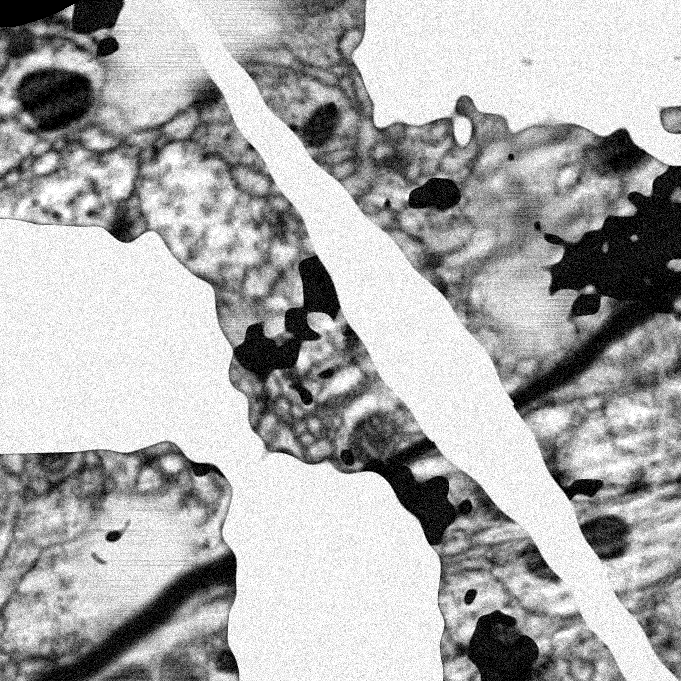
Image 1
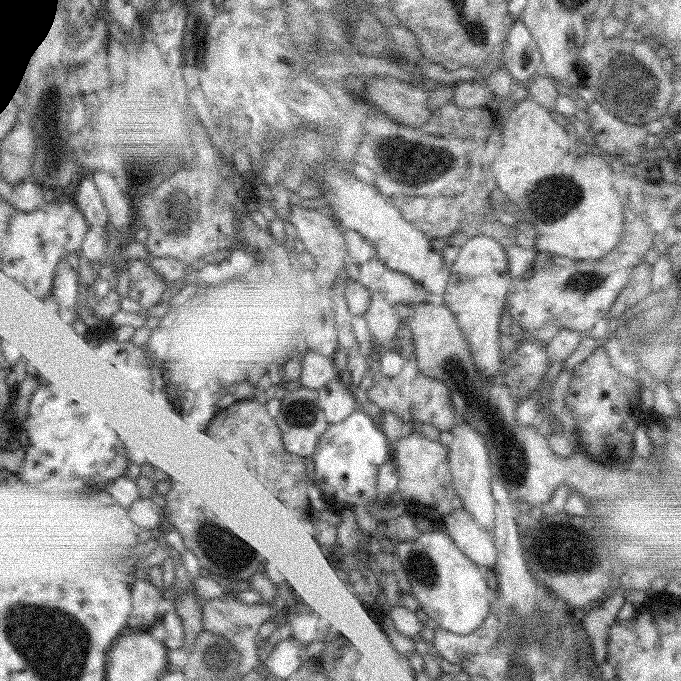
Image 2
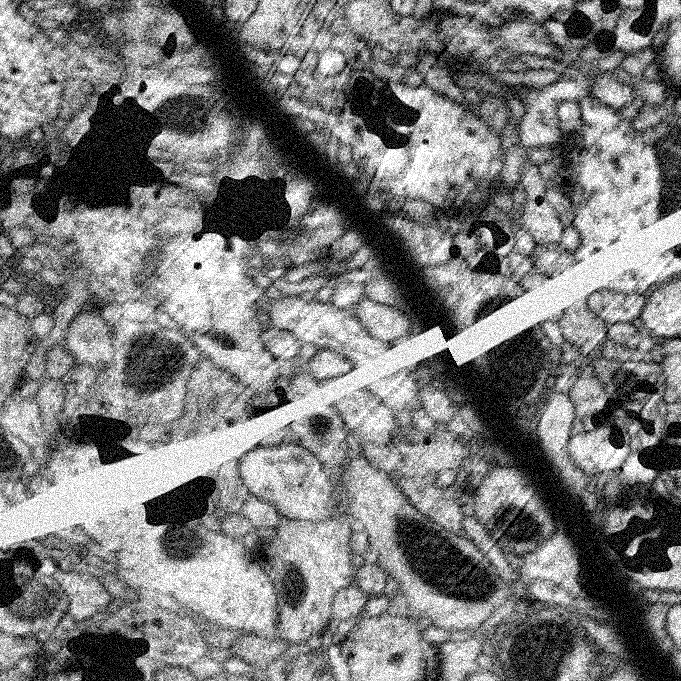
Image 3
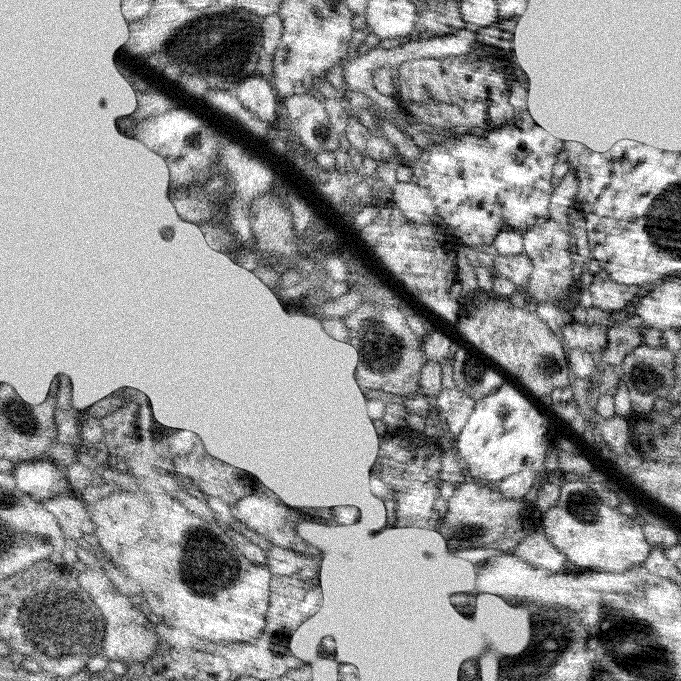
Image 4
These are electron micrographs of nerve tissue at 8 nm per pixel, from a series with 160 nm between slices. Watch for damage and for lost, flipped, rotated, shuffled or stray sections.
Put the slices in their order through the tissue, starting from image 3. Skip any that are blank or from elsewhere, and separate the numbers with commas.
3, 2, 4, 1

